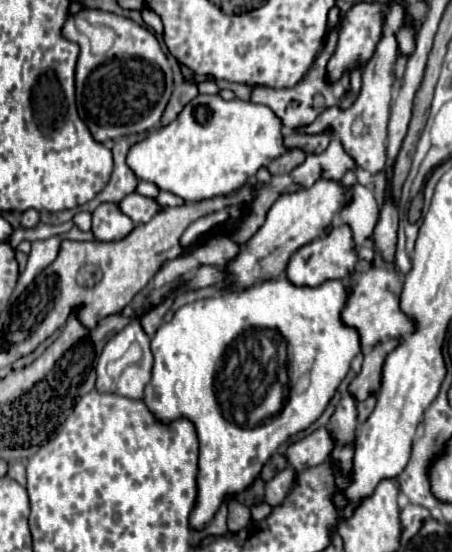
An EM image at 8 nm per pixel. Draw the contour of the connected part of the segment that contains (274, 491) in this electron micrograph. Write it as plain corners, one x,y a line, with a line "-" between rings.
285,468
271,482
267,482
265,500
269,506
281,506
281,502
285,502
285,494
289,494
289,486
293,486
293,478
297,478
297,474
291,468

